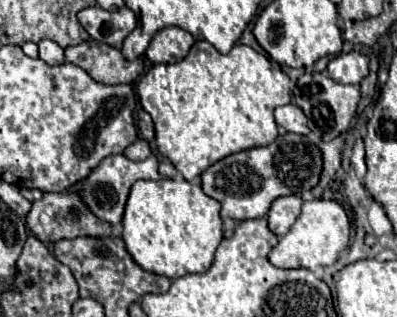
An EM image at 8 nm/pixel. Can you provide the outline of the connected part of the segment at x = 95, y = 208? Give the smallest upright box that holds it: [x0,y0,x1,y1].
[76,154,160,226]

